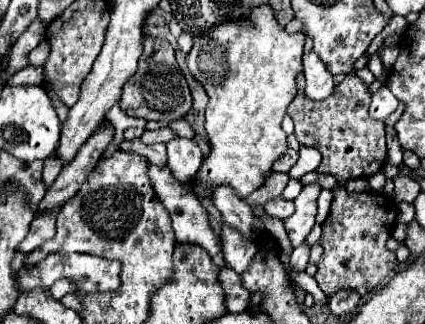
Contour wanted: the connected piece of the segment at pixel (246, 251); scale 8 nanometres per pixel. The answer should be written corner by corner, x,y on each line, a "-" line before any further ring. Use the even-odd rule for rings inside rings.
223,225
223,257
229,267
233,267
237,273
243,273
249,269
249,263
253,263
257,255
257,243
241,237
235,229

